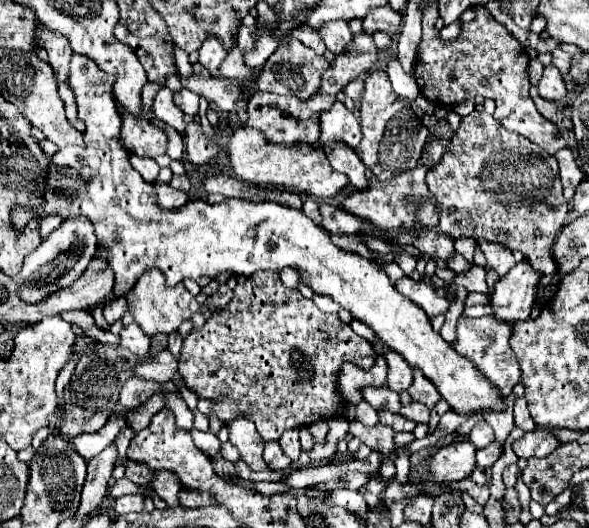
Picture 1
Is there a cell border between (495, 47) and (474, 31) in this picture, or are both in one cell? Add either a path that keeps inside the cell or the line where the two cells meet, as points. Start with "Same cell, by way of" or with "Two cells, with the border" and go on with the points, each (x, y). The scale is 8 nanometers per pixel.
Same cell, by way of (486, 36)

